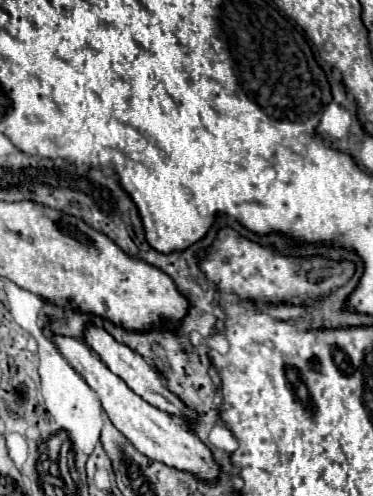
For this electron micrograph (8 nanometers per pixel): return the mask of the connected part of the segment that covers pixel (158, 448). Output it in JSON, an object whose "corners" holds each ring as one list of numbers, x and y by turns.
{"corners":[[52,334,52,340,54,340,58,352,70,362,70,366,98,394,98,398,102,402,102,408,108,414,110,422,134,444,136,450,140,450,150,460,158,460,158,462,164,462,168,466,178,468,178,470,190,472,200,480,216,480,218,478,218,466,216,466,216,462,212,458,212,452,208,450,208,446,204,446,198,440,196,434,192,434,188,430,188,426,184,422,172,418,170,414,158,410,156,406,148,404,138,394,134,394,128,388,128,384,122,378,118,378,116,374,112,374,106,368,106,364,82,340,62,336,62,334]]}

